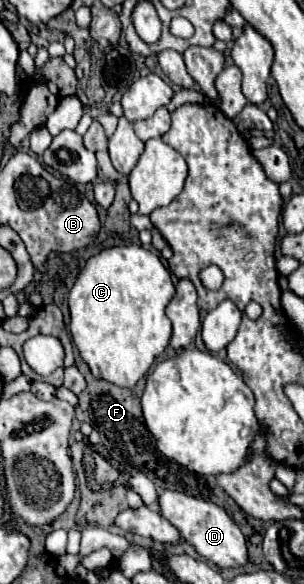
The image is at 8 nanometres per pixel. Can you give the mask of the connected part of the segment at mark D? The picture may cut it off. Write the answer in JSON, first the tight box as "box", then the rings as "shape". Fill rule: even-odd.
{"box":[158,489,248,567],"shape":[[[170,489],[160,491],[158,507],[160,507],[160,515],[164,519],[168,519],[180,531],[180,535],[188,543],[192,543],[194,549],[208,561],[216,563],[218,567],[240,567],[246,563],[246,559],[248,559],[246,539],[244,539],[240,527],[230,519],[230,515],[222,507],[218,507],[210,501],[180,493],[180,491],[170,491]]]}

